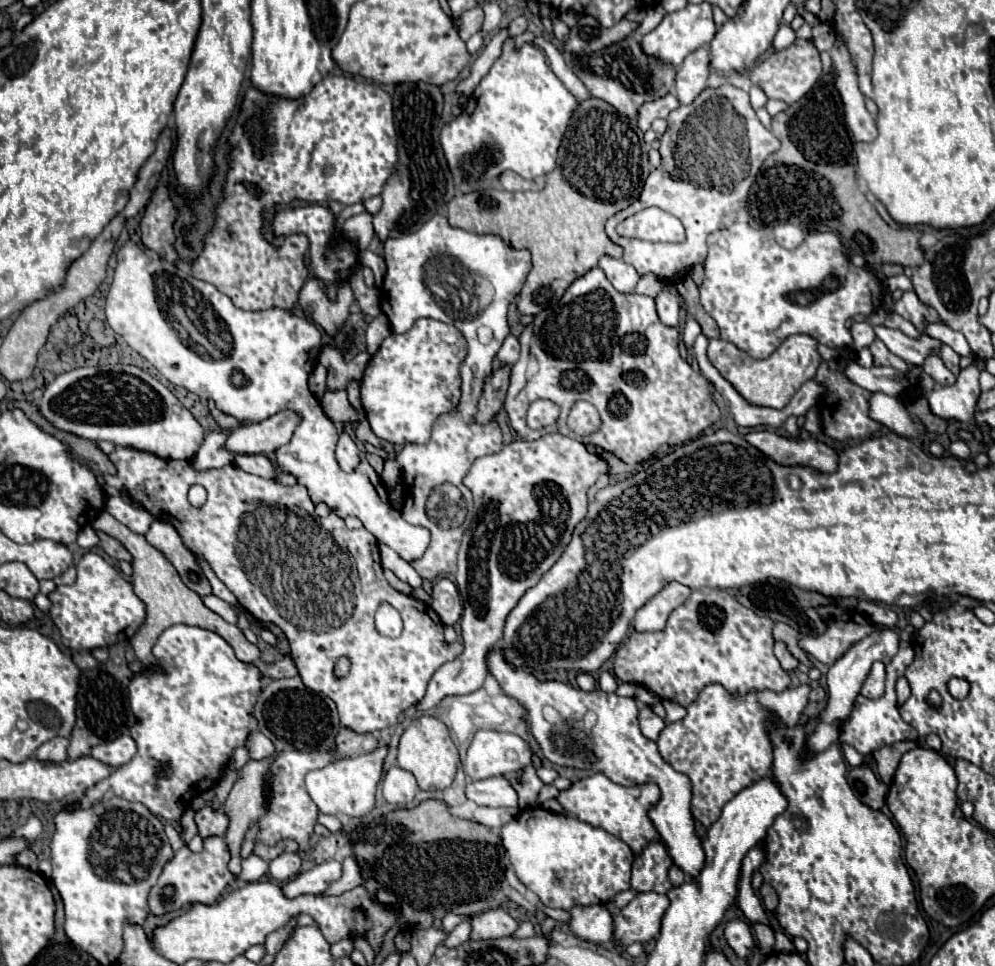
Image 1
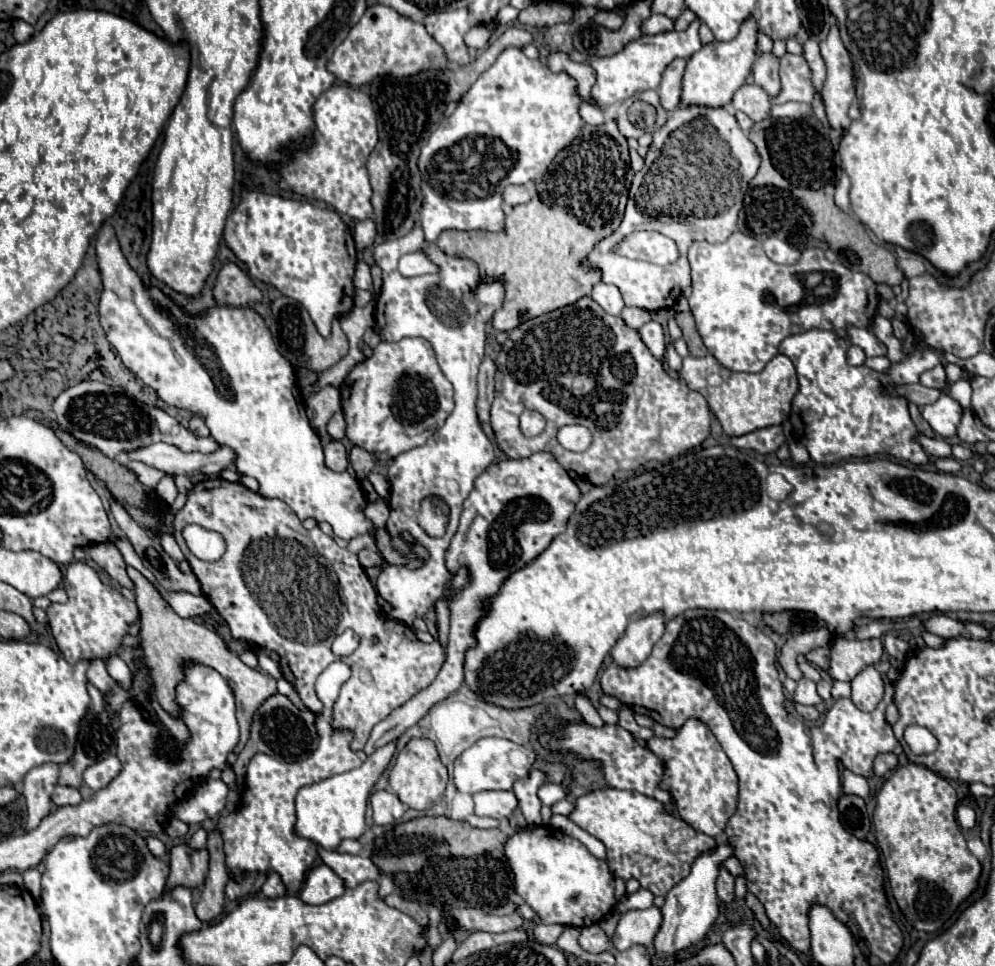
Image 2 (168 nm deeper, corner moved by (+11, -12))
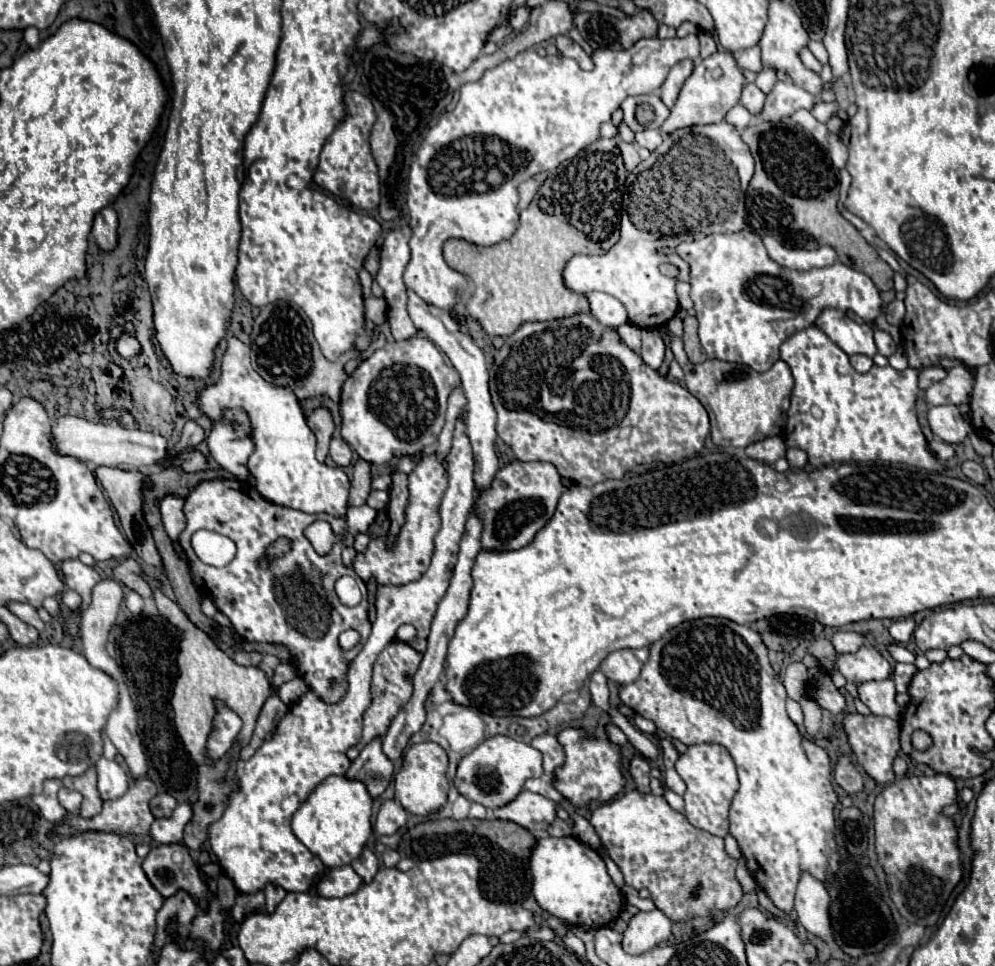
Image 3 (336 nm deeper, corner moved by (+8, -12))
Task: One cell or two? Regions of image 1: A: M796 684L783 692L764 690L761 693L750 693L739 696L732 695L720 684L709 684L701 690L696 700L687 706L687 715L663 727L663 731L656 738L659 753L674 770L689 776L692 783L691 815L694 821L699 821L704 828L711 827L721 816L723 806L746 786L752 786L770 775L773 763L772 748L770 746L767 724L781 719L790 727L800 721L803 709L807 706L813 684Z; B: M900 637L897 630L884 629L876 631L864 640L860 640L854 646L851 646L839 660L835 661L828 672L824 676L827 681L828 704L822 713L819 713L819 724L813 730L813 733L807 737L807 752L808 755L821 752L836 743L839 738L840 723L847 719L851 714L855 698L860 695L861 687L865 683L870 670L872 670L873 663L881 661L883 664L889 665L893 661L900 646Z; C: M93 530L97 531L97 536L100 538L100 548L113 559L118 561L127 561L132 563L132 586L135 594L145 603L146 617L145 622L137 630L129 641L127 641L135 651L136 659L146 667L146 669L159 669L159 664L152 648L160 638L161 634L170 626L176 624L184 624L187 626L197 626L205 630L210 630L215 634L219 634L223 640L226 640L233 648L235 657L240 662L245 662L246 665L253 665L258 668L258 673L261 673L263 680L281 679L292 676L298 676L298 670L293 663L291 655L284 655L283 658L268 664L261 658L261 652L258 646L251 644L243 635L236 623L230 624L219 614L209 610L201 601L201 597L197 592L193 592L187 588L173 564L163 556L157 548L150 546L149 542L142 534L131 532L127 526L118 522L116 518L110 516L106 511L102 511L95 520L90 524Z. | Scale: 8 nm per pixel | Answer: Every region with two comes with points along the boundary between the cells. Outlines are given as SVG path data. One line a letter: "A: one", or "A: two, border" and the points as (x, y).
A: one
B: one
C: two, border (97, 531), (104, 531), (115, 537), (128, 551), (132, 557), (132, 562)

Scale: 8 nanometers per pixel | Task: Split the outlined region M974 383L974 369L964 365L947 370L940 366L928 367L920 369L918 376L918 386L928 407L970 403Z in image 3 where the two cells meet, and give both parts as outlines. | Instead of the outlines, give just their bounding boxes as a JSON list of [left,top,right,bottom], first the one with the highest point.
[[923,365,974,407],[918,366,947,392]]

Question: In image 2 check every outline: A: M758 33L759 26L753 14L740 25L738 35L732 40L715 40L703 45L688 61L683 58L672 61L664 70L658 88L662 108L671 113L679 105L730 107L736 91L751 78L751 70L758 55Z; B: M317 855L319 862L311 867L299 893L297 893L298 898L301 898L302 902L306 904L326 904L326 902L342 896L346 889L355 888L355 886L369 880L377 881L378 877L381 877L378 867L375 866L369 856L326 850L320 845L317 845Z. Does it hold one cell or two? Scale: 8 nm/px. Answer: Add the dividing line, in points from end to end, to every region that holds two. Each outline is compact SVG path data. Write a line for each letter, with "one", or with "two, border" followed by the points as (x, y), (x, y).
A: two, border (687, 61), (681, 80), (681, 104)
B: two, border (319, 862), (325, 863), (347, 888)

